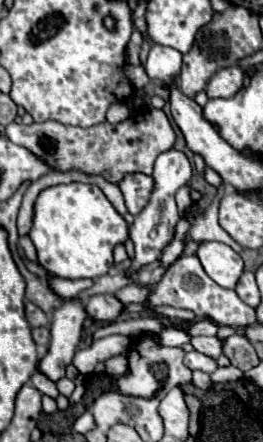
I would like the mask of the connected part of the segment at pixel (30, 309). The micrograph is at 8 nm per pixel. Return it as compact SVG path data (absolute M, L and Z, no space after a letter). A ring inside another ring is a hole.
M26 301L26 319L28 319L30 327L44 327L44 325L48 325L46 313L40 307L36 307L34 303L30 303L30 301Z

